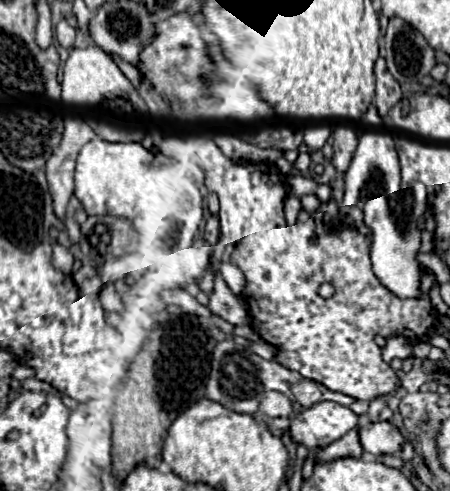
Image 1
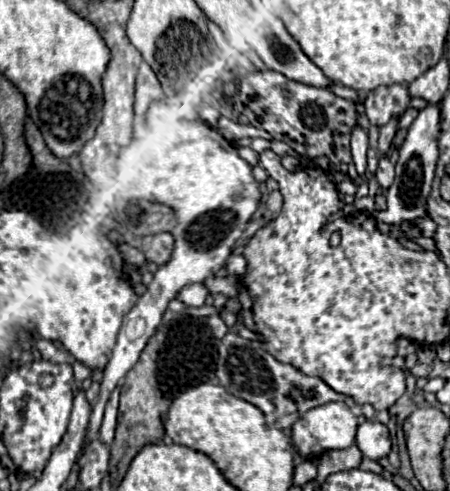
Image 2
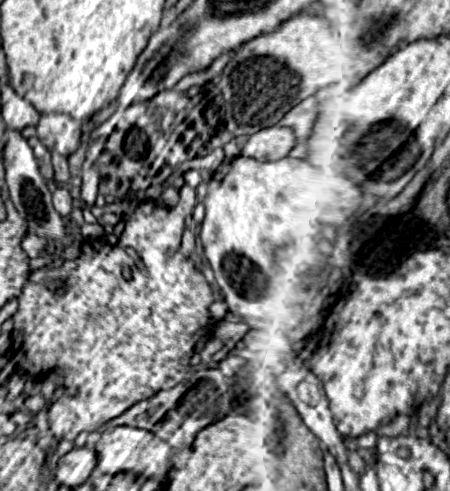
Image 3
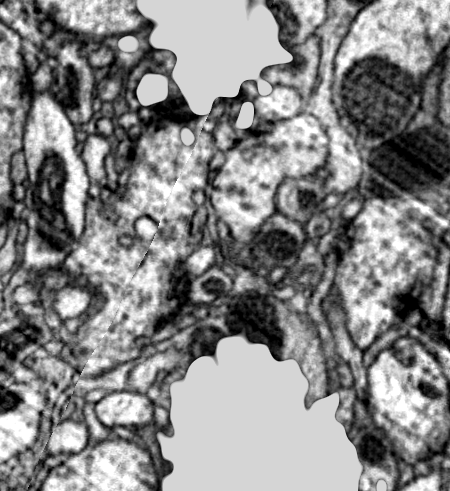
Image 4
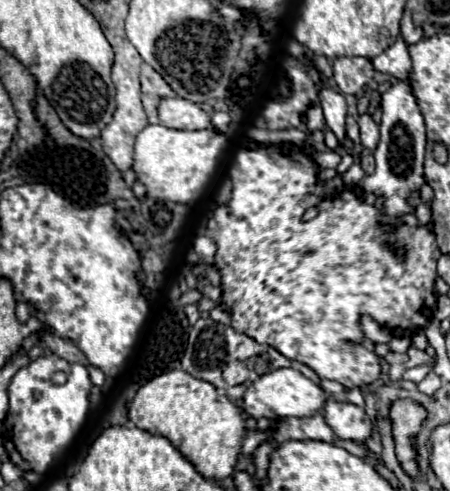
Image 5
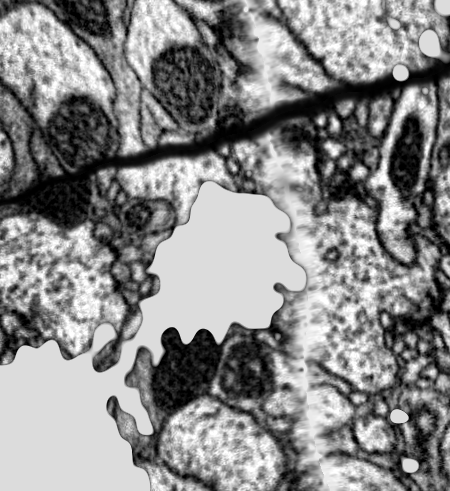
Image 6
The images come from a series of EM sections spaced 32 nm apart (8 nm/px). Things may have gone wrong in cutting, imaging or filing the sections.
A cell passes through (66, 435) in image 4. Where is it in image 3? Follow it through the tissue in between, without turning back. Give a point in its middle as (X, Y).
(75, 467)

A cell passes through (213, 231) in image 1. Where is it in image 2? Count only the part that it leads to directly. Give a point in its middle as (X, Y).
(274, 206)

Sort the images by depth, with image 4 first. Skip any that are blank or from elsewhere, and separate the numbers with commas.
4, 1, 6, 5, 2, 3

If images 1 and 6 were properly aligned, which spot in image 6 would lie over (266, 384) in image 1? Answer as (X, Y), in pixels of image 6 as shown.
(272, 379)

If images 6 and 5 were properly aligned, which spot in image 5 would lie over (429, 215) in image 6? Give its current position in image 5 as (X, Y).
(431, 211)

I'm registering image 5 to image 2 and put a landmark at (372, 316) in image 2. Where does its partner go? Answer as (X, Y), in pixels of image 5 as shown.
(333, 293)

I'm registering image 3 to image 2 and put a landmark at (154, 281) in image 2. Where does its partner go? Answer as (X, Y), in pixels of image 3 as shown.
(290, 348)

